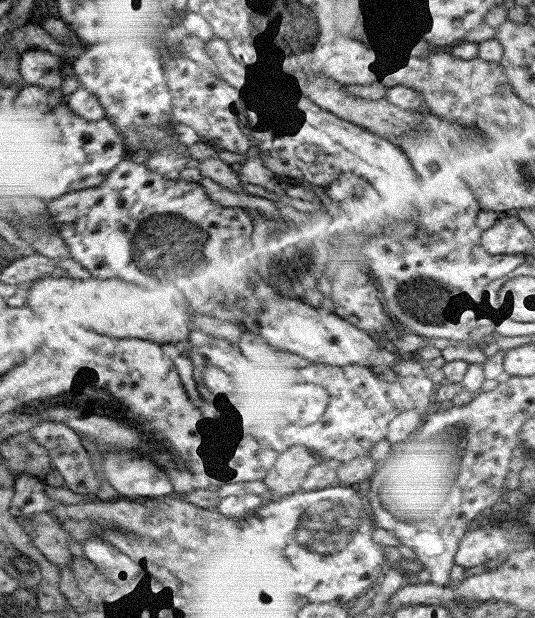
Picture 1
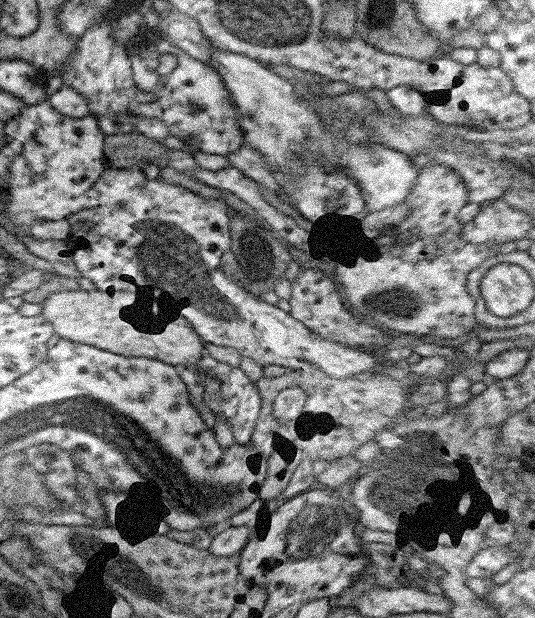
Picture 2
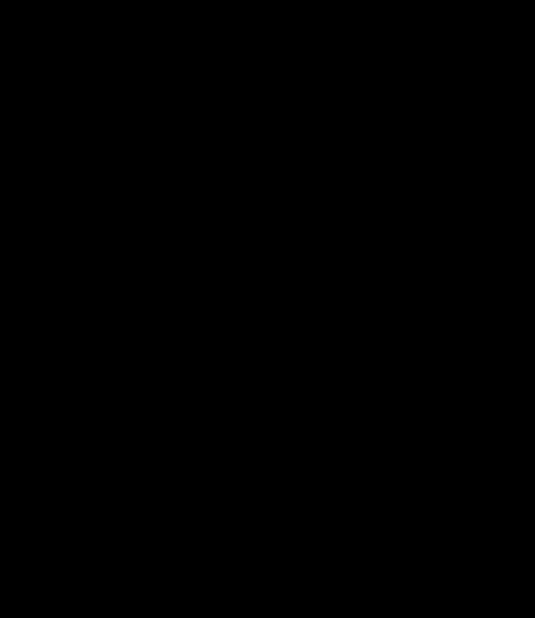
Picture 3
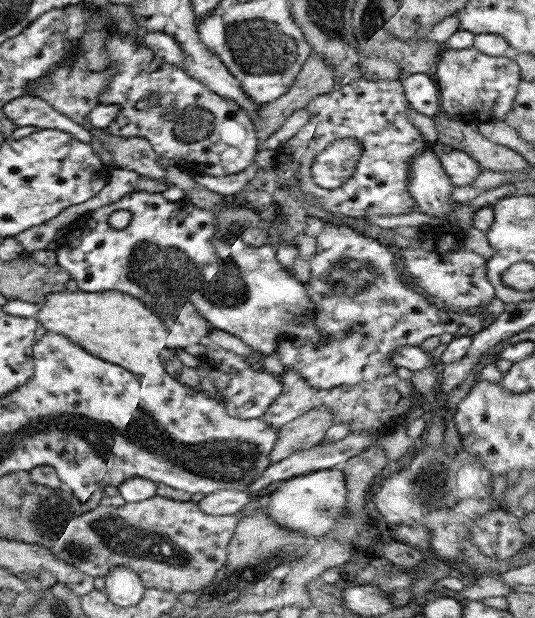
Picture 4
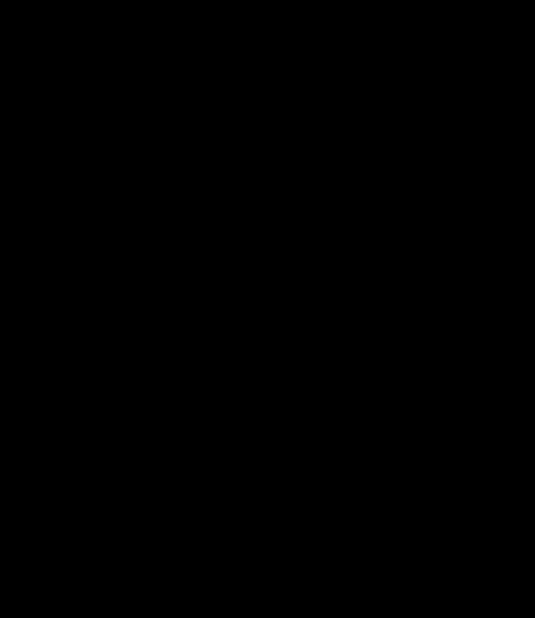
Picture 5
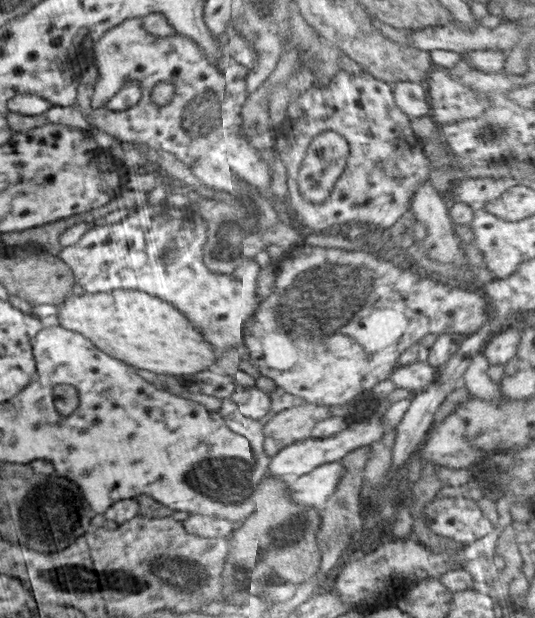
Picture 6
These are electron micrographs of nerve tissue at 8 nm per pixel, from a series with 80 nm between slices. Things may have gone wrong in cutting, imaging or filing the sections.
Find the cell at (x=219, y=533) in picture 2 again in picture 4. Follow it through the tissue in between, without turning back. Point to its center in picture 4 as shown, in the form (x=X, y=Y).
(x=228, y=503)

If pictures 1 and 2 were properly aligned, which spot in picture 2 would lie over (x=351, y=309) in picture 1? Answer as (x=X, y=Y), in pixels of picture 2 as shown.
(x=310, y=313)

